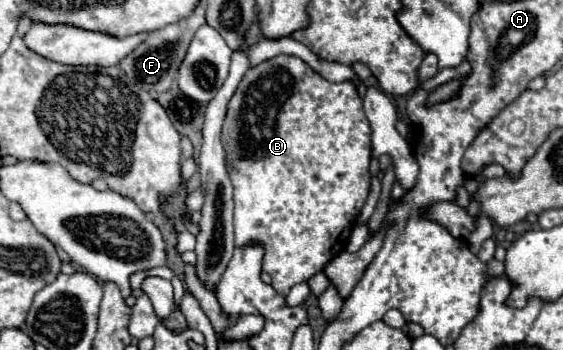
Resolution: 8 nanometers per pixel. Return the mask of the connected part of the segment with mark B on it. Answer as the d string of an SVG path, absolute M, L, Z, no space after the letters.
M276 55L256 67L250 67L246 75L242 77L234 97L228 103L228 113L222 129L222 145L226 151L226 159L230 165L228 173L234 185L234 235L236 235L236 245L250 245L250 243L260 243L264 247L264 271L272 277L272 287L280 295L288 295L288 291L302 281L308 281L312 275L320 273L330 259L334 259L338 253L346 249L348 237L352 227L356 225L358 213L364 207L364 201L370 191L370 125L362 109L362 99L354 83L344 81L344 83L330 83L326 81L320 73L316 73L308 63L304 63L300 57L290 57L290 55Z

